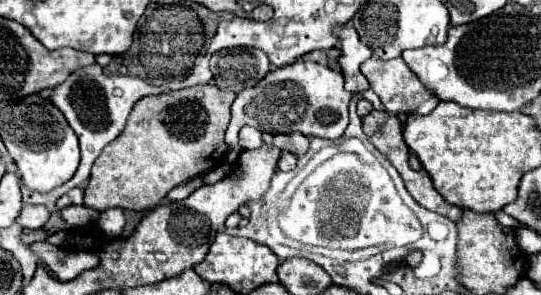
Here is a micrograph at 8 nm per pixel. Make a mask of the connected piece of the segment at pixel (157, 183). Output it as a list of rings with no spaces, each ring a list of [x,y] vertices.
[[[197,84],[191,88],[145,96],[129,114],[123,134],[119,134],[93,164],[89,184],[85,188],[85,206],[99,212],[109,208],[127,208],[127,210],[147,210],[157,206],[171,188],[181,184],[187,178],[203,174],[225,162],[225,140],[223,134],[229,124],[229,108],[235,100],[233,92],[221,92],[215,84]]]

